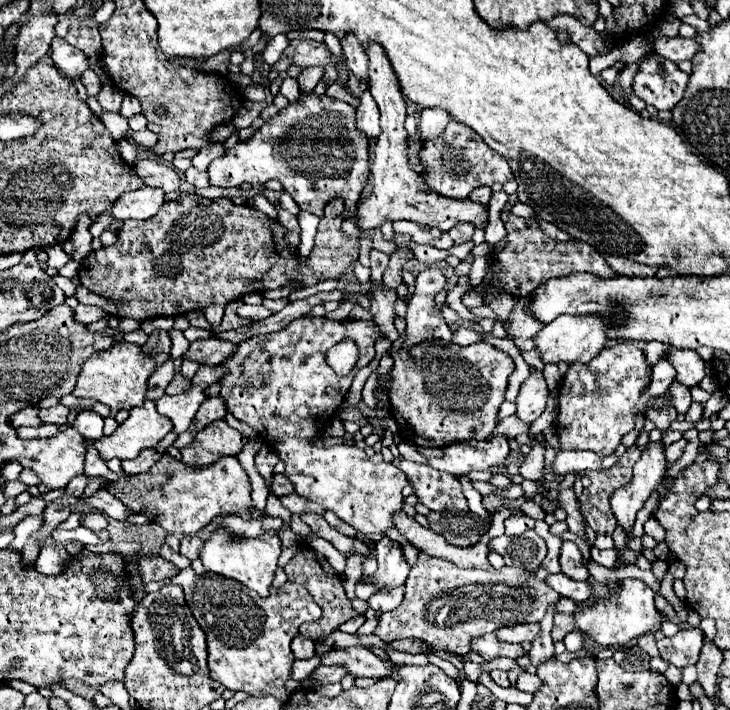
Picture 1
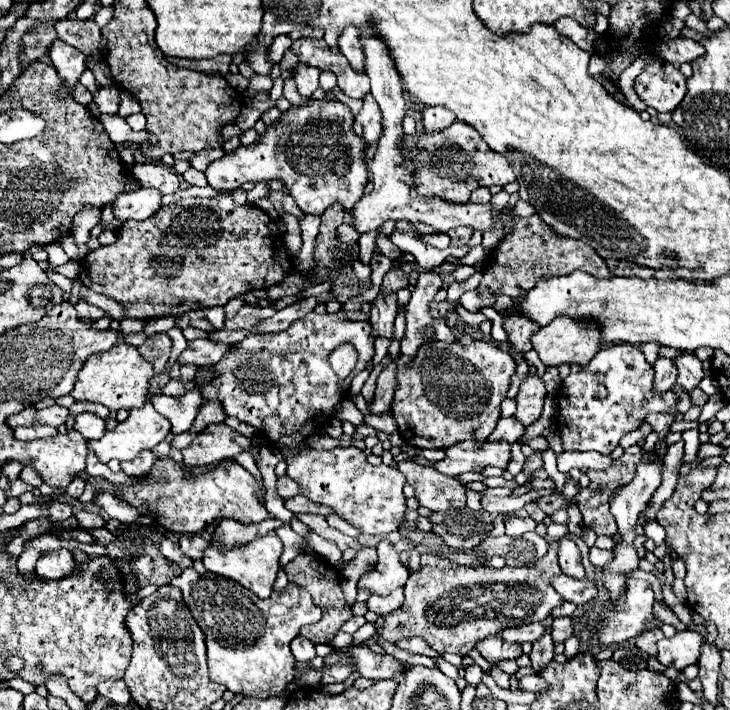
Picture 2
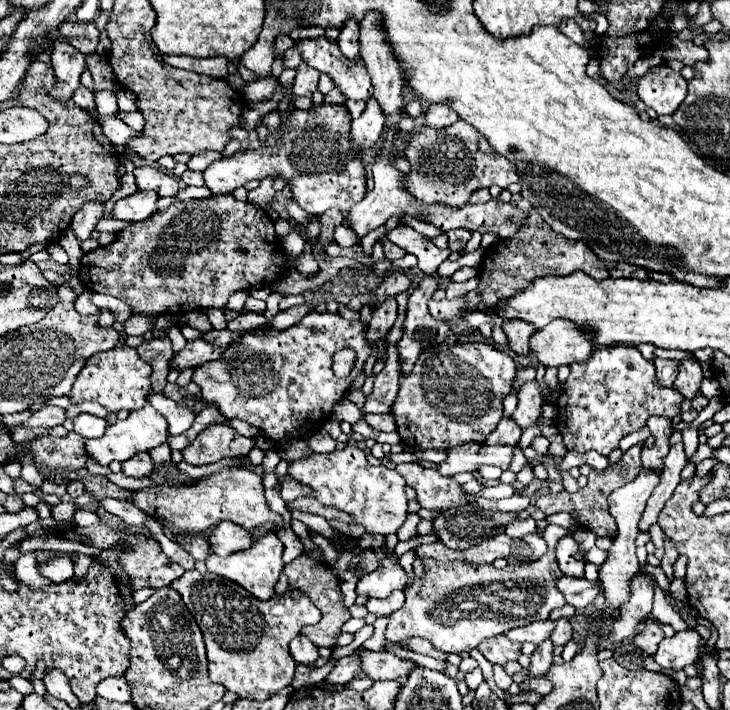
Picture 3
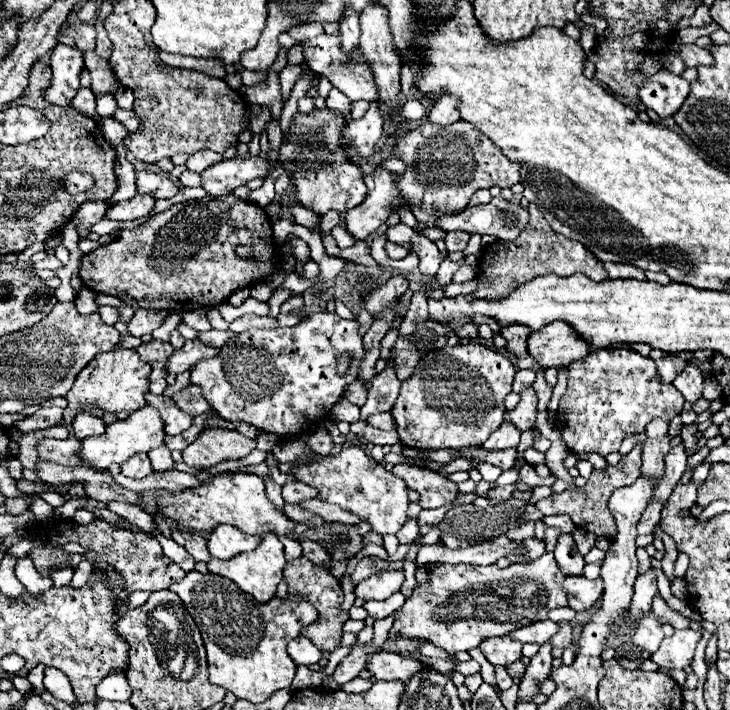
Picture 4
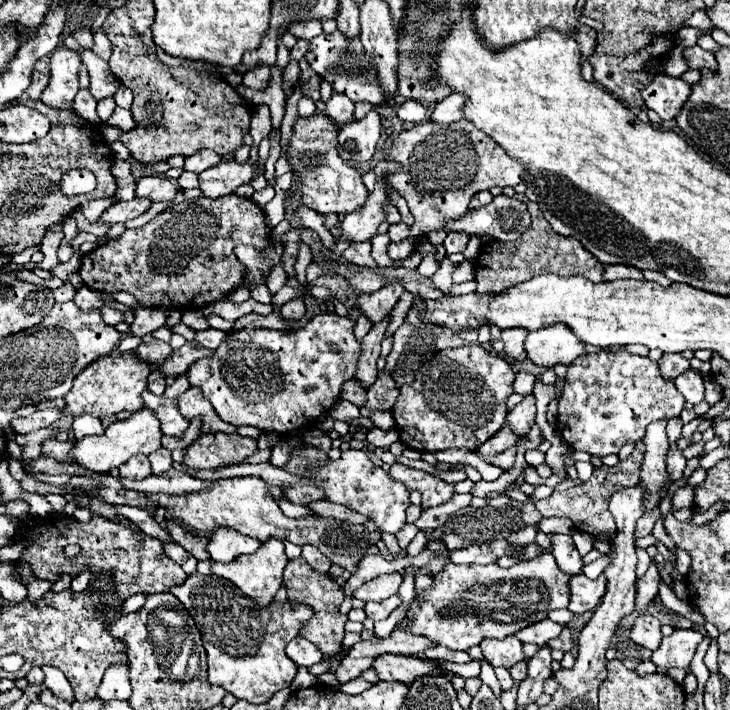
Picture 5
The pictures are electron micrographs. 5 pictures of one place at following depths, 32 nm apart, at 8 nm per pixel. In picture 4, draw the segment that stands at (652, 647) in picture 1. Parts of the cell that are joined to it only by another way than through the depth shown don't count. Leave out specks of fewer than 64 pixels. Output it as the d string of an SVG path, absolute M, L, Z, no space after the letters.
M649 613L642 616L642 618L638 618L638 628L632 634L632 642L636 646L644 648L644 650L648 650L653 654L658 650L663 638L662 624L654 614Z

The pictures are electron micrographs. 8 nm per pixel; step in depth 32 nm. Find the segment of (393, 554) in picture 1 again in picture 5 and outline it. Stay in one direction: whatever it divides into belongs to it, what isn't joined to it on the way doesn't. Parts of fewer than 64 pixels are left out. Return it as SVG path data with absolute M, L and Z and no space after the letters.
M394 572L394 574L382 574L382 576L376 576L368 582L364 582L360 588L354 590L354 598L360 598L364 602L382 602L386 598L390 598L392 594L398 592L402 584L402 574L400 572Z

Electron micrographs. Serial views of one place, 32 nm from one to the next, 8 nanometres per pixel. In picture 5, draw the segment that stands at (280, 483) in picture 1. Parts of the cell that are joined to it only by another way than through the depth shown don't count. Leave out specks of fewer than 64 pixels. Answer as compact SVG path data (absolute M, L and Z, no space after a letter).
M296 484L296 486L286 486L284 496L292 504L308 504L312 500L324 498L324 492L320 492L320 488L316 488L312 484Z

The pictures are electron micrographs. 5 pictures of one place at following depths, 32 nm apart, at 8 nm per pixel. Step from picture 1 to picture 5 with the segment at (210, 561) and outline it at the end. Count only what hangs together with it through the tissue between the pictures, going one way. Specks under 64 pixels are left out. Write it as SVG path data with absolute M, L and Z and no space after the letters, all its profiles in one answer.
M268 538L266 542L260 544L260 548L254 554L246 554L246 556L238 556L232 562L212 562L212 574L228 578L230 582L234 582L244 594L252 596L256 600L256 604L268 606L274 600L274 594L278 592L280 584L282 584L282 572L286 566L286 554L284 554L284 544L276 538Z

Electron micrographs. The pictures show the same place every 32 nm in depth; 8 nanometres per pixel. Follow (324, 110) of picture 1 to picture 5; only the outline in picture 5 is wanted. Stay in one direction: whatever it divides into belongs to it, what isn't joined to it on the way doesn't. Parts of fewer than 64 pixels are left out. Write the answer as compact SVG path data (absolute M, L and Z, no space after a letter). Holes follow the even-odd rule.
M316 112L308 118L298 116L292 128L290 146L286 148L286 158L292 174L298 178L302 204L320 214L336 212L344 216L346 212L352 212L360 208L360 204L364 204L364 200L368 198L368 190L362 182L362 174L350 164L344 164L346 160L340 158L338 132L340 124L336 124L336 120L332 120L324 112ZM228 160L220 162L204 172L200 172L200 190L208 198L220 198L226 194L232 194L238 186L248 184L252 178L262 176L264 168L260 166L258 160L248 160L248 162L238 162L238 160Z

